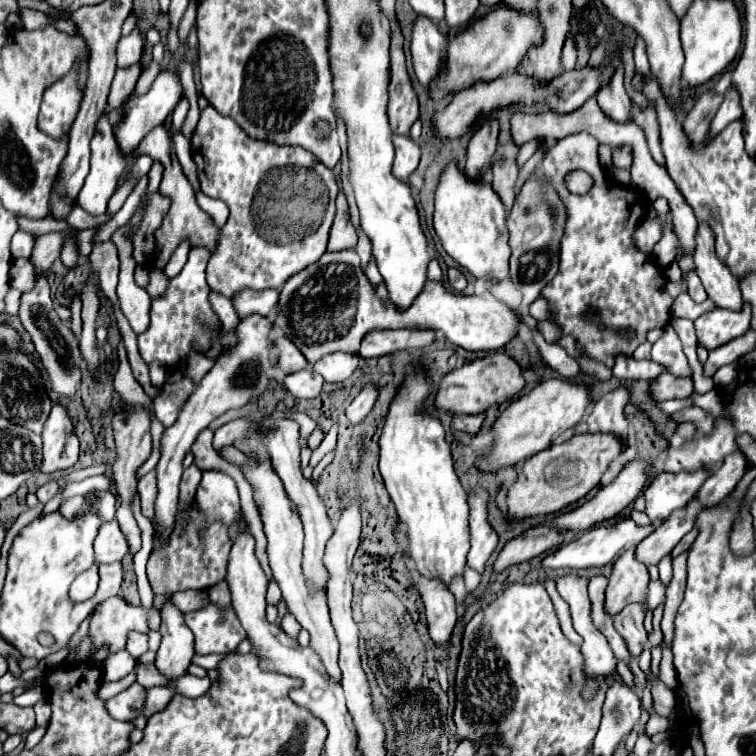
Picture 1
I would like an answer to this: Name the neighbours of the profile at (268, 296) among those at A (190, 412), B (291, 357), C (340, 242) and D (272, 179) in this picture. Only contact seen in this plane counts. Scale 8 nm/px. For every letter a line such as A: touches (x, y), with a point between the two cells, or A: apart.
A: touches (254, 313)
B: apart
C: apart
D: touches (254, 288)

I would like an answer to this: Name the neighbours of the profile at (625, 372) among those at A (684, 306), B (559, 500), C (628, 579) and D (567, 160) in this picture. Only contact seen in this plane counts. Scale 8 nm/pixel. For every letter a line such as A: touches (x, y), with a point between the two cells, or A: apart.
A: apart
B: apart
C: apart
D: touches (617, 357)

